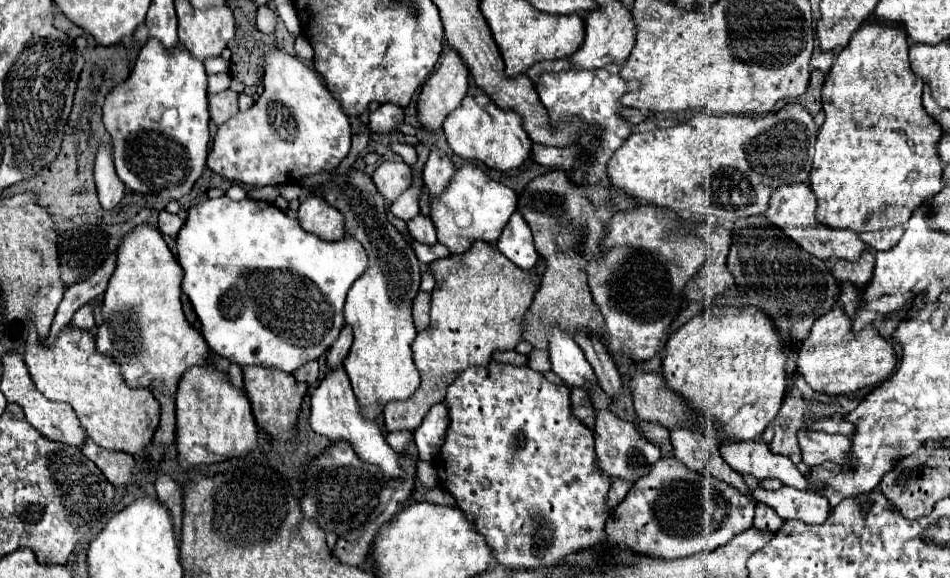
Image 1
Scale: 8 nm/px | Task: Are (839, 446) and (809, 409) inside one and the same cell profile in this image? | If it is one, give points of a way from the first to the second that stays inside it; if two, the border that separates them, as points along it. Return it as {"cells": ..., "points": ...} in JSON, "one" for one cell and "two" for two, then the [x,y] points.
{"cells":"two","points":[[802,461],[802,454],[797,440],[797,432],[799,430],[805,429],[823,431],[829,434],[843,434],[843,436],[850,437]]}

